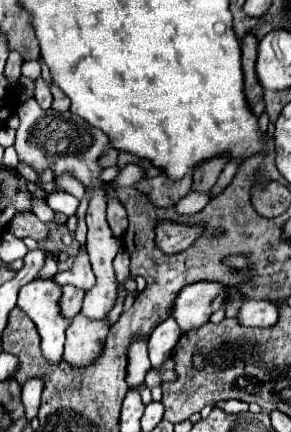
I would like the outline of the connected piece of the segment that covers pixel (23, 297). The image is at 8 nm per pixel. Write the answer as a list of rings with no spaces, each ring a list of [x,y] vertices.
[[[32,280],[18,292],[16,306],[36,324],[42,338],[42,354],[50,364],[62,360],[64,330],[70,320],[60,314],[58,300],[62,298],[62,286],[54,280]]]

